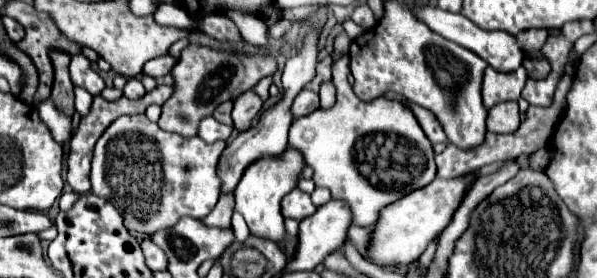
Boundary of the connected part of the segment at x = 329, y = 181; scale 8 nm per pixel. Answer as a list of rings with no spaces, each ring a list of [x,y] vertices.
[[[343,55],[332,66],[332,81],[336,87],[336,102],[323,110],[317,108],[313,114],[305,118],[295,118],[289,128],[289,146],[299,150],[305,162],[313,168],[313,182],[315,186],[323,186],[331,190],[331,196],[337,200],[349,202],[353,210],[353,224],[355,226],[371,226],[379,218],[379,210],[387,204],[401,200],[405,194],[427,186],[435,178],[435,160],[433,148],[425,132],[421,130],[413,112],[403,106],[401,102],[377,98],[373,102],[361,102],[351,86],[348,75],[350,74],[349,55]]]

